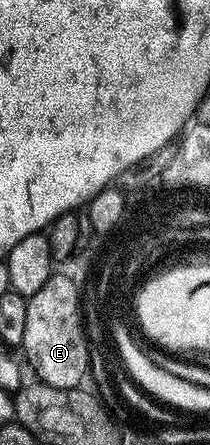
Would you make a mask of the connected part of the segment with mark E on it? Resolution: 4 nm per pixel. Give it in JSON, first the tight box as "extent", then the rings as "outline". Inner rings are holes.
{"extent":[22,273,84,390],"outline":[[[53,273],[52,277],[28,299],[26,308],[26,336],[22,353],[28,357],[39,381],[50,388],[74,390],[79,387],[77,378],[84,370],[84,343],[81,341],[76,313],[80,310],[80,289],[66,275]]]}

